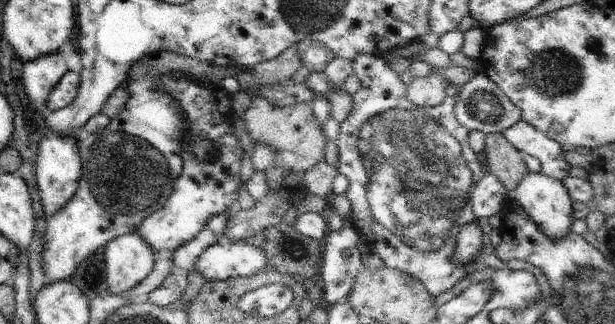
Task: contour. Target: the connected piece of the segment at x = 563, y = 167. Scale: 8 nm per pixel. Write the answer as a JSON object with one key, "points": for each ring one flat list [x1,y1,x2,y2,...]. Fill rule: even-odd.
{"points":[[523,119,515,126,501,132,507,142,519,152,534,156,541,163,541,172,553,180,562,181,570,166,563,158,563,148,554,140,547,138,540,130,533,128]]}

